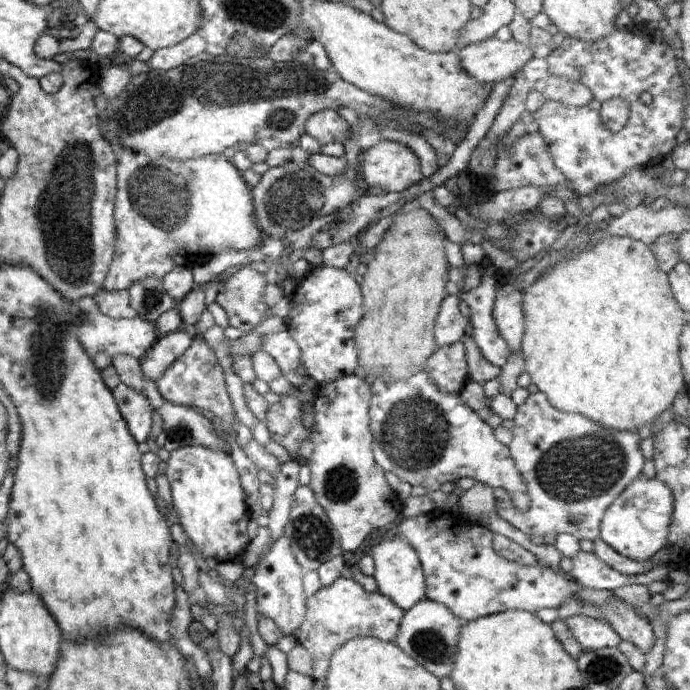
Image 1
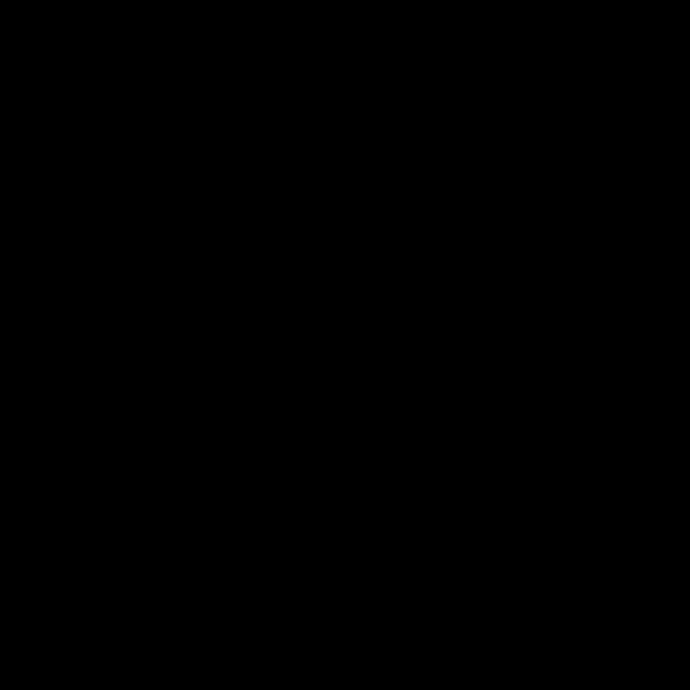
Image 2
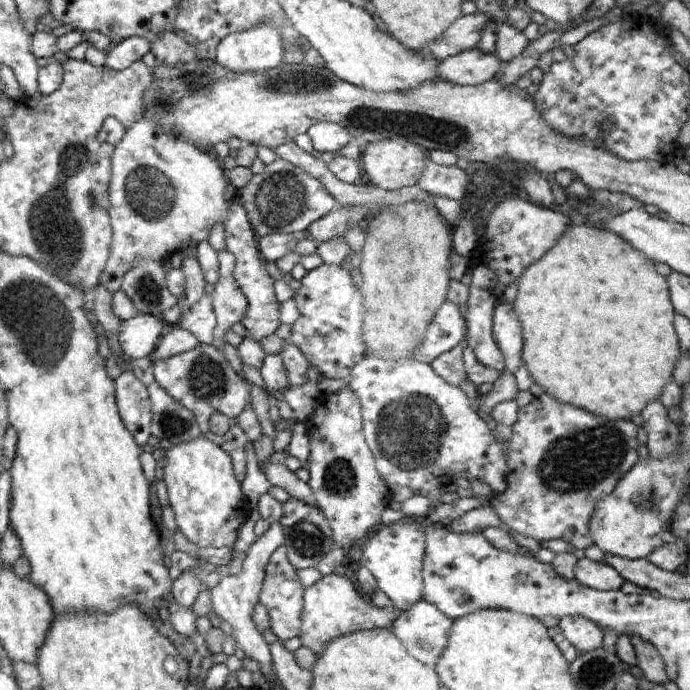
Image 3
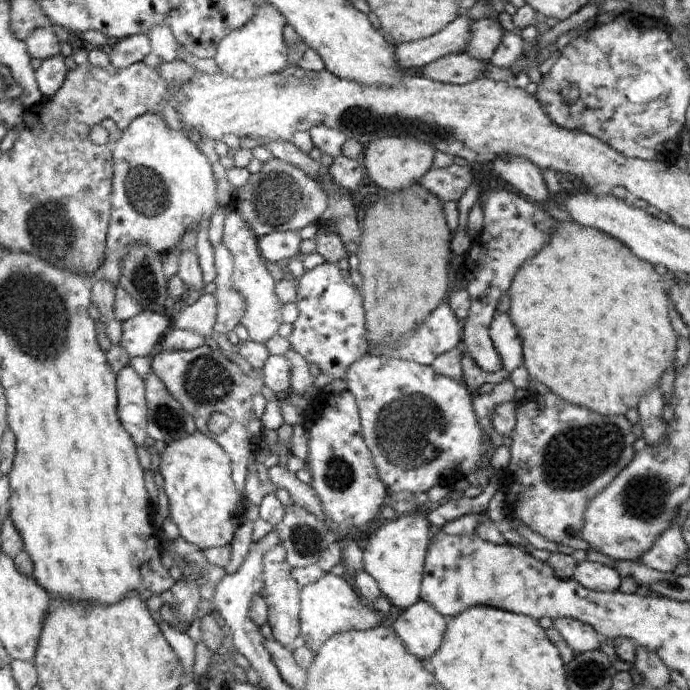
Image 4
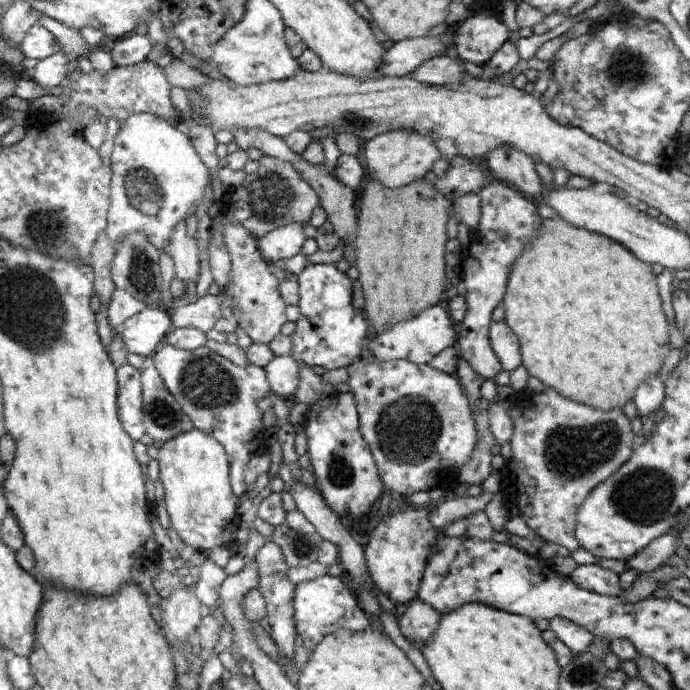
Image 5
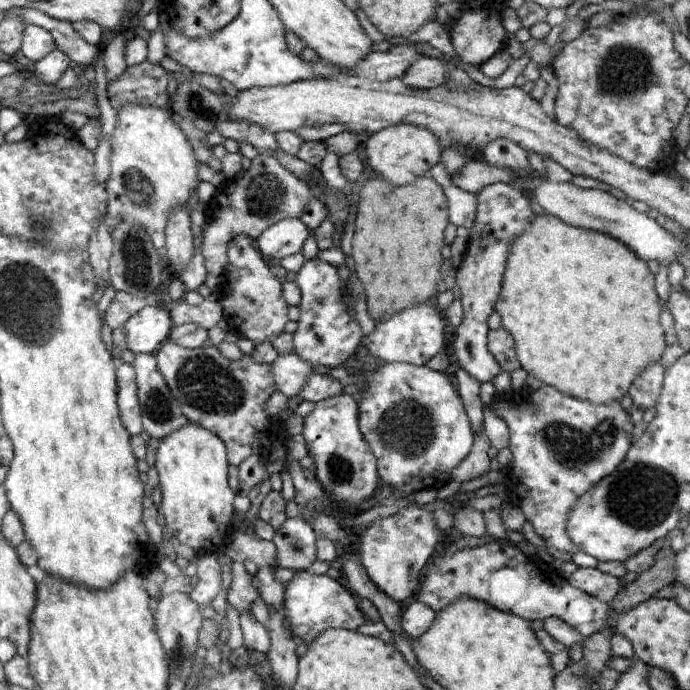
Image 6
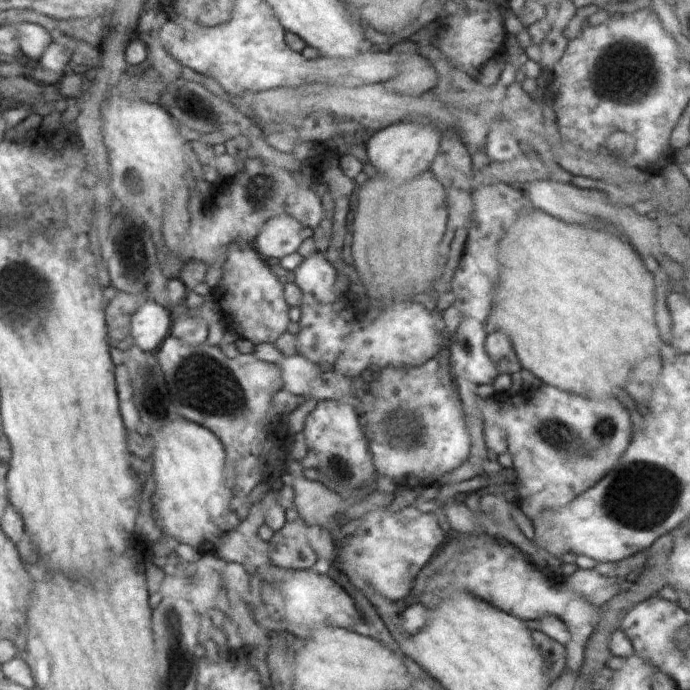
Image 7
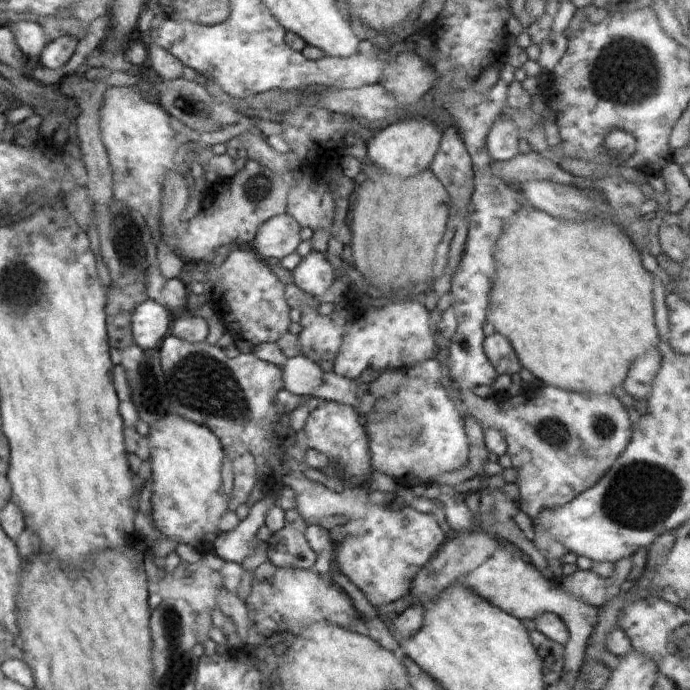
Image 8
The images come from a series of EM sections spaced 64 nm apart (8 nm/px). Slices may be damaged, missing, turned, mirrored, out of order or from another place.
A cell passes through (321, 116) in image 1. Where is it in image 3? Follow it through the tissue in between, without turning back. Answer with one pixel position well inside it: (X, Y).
(328, 138)

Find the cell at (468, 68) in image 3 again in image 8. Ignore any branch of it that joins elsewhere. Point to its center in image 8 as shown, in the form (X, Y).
(405, 79)

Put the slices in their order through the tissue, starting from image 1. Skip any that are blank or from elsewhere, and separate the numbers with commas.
1, 3, 4, 5, 6, 7, 8

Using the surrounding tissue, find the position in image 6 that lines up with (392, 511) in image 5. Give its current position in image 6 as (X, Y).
(392, 511)

